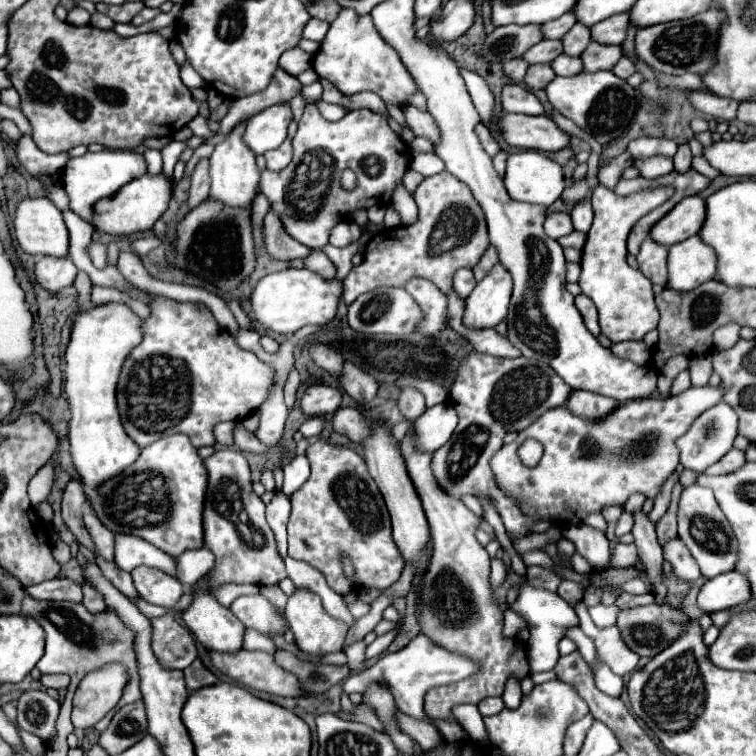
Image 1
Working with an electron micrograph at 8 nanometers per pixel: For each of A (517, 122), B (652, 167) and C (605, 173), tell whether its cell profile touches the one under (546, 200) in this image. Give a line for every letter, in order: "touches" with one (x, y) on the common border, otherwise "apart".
A: touches (533, 150)
B: apart
C: apart

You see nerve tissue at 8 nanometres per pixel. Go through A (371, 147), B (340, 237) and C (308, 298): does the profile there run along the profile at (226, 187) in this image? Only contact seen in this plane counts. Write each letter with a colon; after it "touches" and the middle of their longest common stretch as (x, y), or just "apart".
A: touches (259, 181)
B: apart
C: apart

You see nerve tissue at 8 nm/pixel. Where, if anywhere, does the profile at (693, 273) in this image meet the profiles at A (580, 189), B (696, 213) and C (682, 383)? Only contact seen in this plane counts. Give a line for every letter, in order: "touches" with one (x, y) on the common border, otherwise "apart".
A: apart
B: touches (682, 240)
C: apart

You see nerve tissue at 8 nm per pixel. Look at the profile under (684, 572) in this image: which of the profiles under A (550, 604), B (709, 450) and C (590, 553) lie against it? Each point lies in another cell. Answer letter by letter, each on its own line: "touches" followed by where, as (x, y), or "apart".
A: apart
B: apart
C: apart

